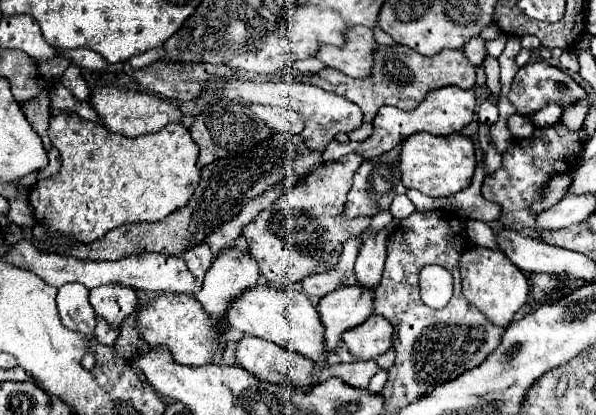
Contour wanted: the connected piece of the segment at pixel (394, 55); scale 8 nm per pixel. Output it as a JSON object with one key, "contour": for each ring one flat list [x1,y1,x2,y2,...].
{"contour":[[376,45,372,73,364,79,352,79,336,69,326,67,314,75,302,77,302,81,314,83,326,91,332,91,332,93,342,95,342,97,350,99,352,103,356,103,364,113,364,121,358,129,354,129,350,133,350,139,364,141,372,134,374,115,378,113,378,109,382,105,396,105,400,109,414,109,430,89,448,87,448,85,456,85,460,89,472,89,476,83,476,73,460,49,442,49,440,53,436,53,432,57,424,57,410,47]]}

